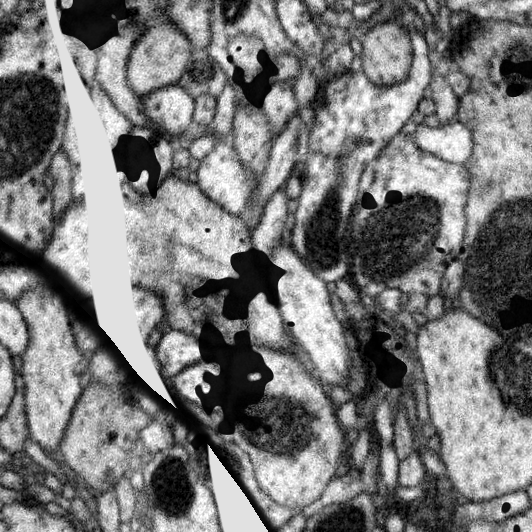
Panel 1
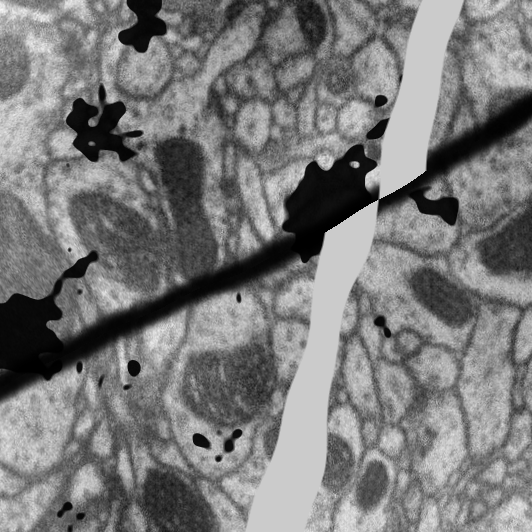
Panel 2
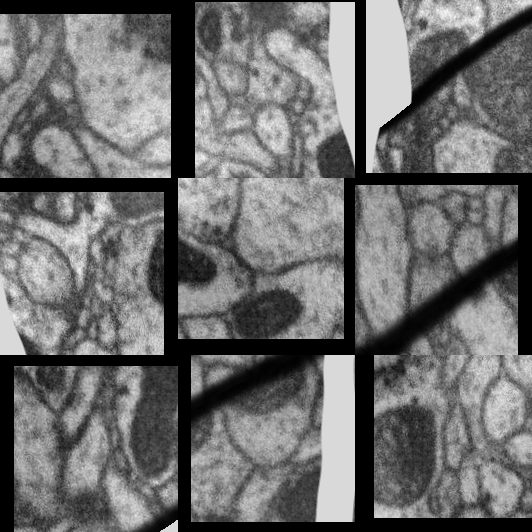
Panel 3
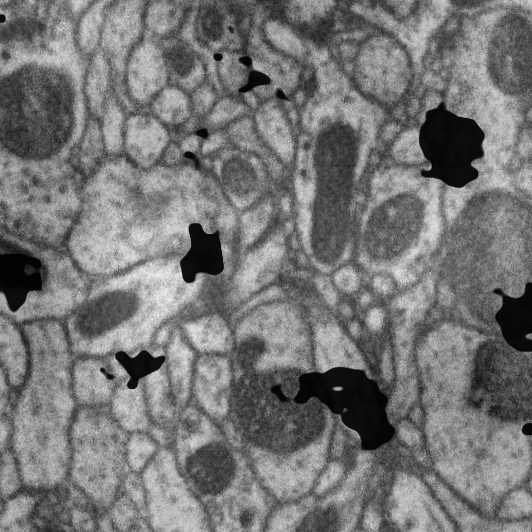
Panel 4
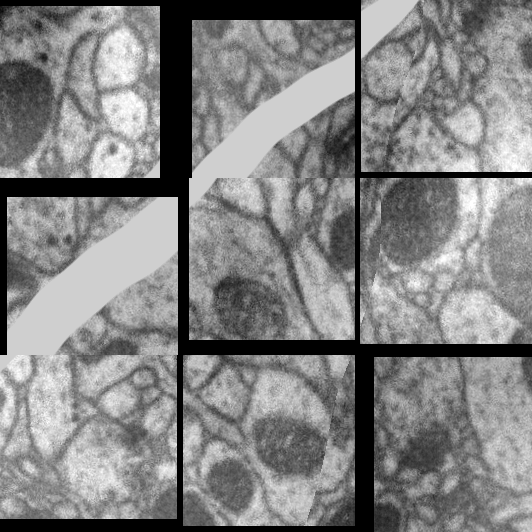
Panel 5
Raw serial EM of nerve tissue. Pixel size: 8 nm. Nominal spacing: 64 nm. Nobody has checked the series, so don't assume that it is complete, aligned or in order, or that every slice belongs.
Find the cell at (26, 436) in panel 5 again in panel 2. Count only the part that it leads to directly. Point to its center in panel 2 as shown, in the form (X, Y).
(520, 437)

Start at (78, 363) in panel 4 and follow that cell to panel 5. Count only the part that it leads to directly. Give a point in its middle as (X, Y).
(123, 399)

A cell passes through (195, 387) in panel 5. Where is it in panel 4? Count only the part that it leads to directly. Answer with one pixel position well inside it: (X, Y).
(211, 335)

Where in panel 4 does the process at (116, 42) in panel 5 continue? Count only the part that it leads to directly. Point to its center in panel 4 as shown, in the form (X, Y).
(148, 73)

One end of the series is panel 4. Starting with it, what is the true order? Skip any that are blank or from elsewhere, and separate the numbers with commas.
4, 3, 2, 1, 5

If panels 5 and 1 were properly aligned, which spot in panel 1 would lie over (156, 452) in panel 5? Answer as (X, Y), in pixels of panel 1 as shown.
(157, 419)

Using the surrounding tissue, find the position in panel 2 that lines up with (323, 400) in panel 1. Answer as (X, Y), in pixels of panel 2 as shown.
(179, 362)

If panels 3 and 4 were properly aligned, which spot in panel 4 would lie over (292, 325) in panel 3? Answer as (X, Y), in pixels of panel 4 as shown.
(122, 320)

